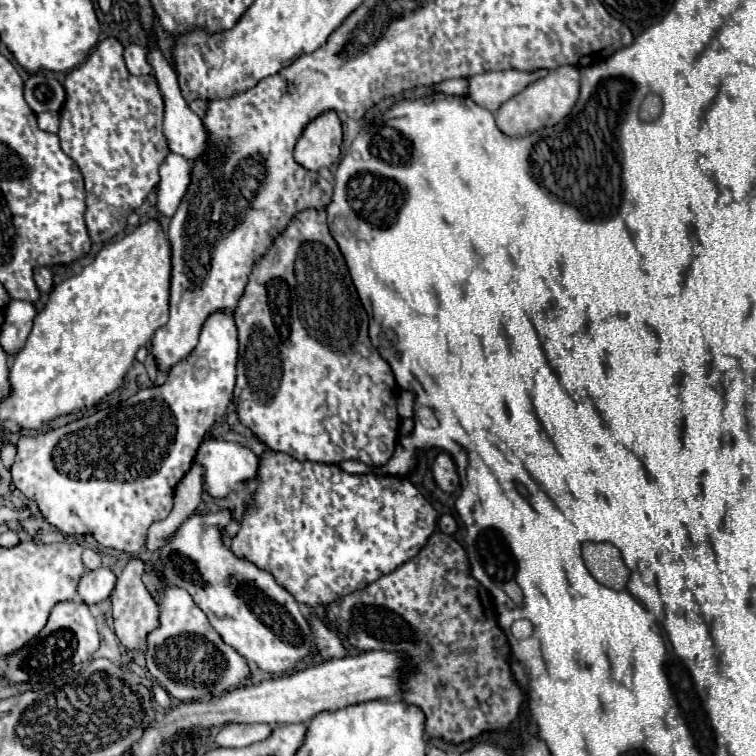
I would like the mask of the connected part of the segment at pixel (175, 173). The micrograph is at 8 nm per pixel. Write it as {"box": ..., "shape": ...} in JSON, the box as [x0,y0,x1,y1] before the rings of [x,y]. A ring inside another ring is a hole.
{"box":[156,152,190,218],"shape":[[[170,152],[160,166],[160,182],[158,182],[158,198],[156,208],[162,216],[172,218],[184,192],[188,190],[188,168],[190,162],[184,156],[176,156]]]}

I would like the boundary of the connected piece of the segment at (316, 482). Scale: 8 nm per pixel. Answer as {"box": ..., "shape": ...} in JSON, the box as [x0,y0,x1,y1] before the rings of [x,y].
{"box":[230,450,436,608],"shape":[[[266,450],[260,456],[254,482],[256,488],[230,548],[236,556],[244,556],[258,568],[268,570],[282,588],[310,608],[328,606],[394,572],[400,564],[414,558],[436,530],[436,510],[404,476],[376,472],[350,474],[338,464],[300,462],[288,454]]]}

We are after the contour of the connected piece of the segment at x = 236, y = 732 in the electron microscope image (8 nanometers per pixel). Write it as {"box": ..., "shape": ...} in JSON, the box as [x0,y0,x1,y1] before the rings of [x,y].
{"box":[214,724,272,748],"shape":[[[228,724],[220,728],[214,742],[224,748],[244,748],[268,738],[268,732],[272,732],[268,724]]]}

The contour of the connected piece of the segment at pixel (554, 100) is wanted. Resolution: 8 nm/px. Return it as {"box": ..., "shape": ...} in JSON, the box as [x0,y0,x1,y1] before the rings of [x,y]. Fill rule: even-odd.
{"box":[496,66,580,136],"shape":[[[558,66],[558,68],[550,70],[546,76],[528,84],[514,98],[504,102],[500,106],[500,110],[496,112],[496,124],[508,136],[526,136],[538,128],[558,124],[574,108],[574,104],[578,100],[578,88],[580,88],[578,70],[574,66]]]}

